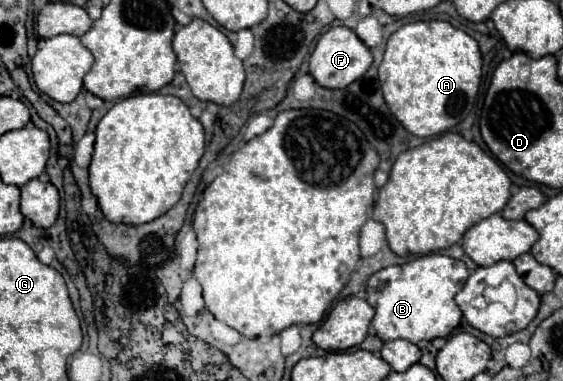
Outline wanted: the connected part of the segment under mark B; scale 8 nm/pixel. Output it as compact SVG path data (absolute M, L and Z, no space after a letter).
M427 254L407 264L375 272L367 282L367 302L375 308L375 318L371 322L375 334L385 342L405 338L413 344L421 340L447 338L461 320L461 310L453 300L457 294L457 280L461 290L467 276L467 266L447 254Z

